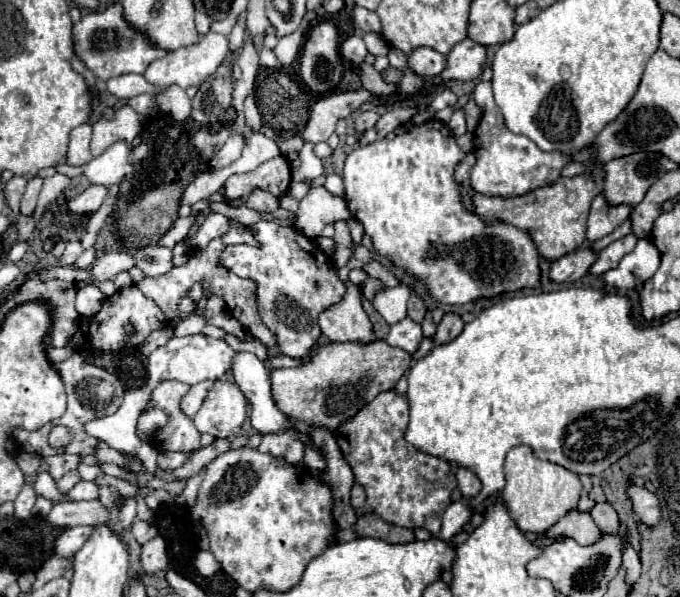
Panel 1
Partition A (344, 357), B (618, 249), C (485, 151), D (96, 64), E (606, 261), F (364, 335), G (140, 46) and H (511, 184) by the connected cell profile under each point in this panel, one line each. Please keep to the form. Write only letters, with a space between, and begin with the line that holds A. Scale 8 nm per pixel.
A
B E
C H
D G
F

